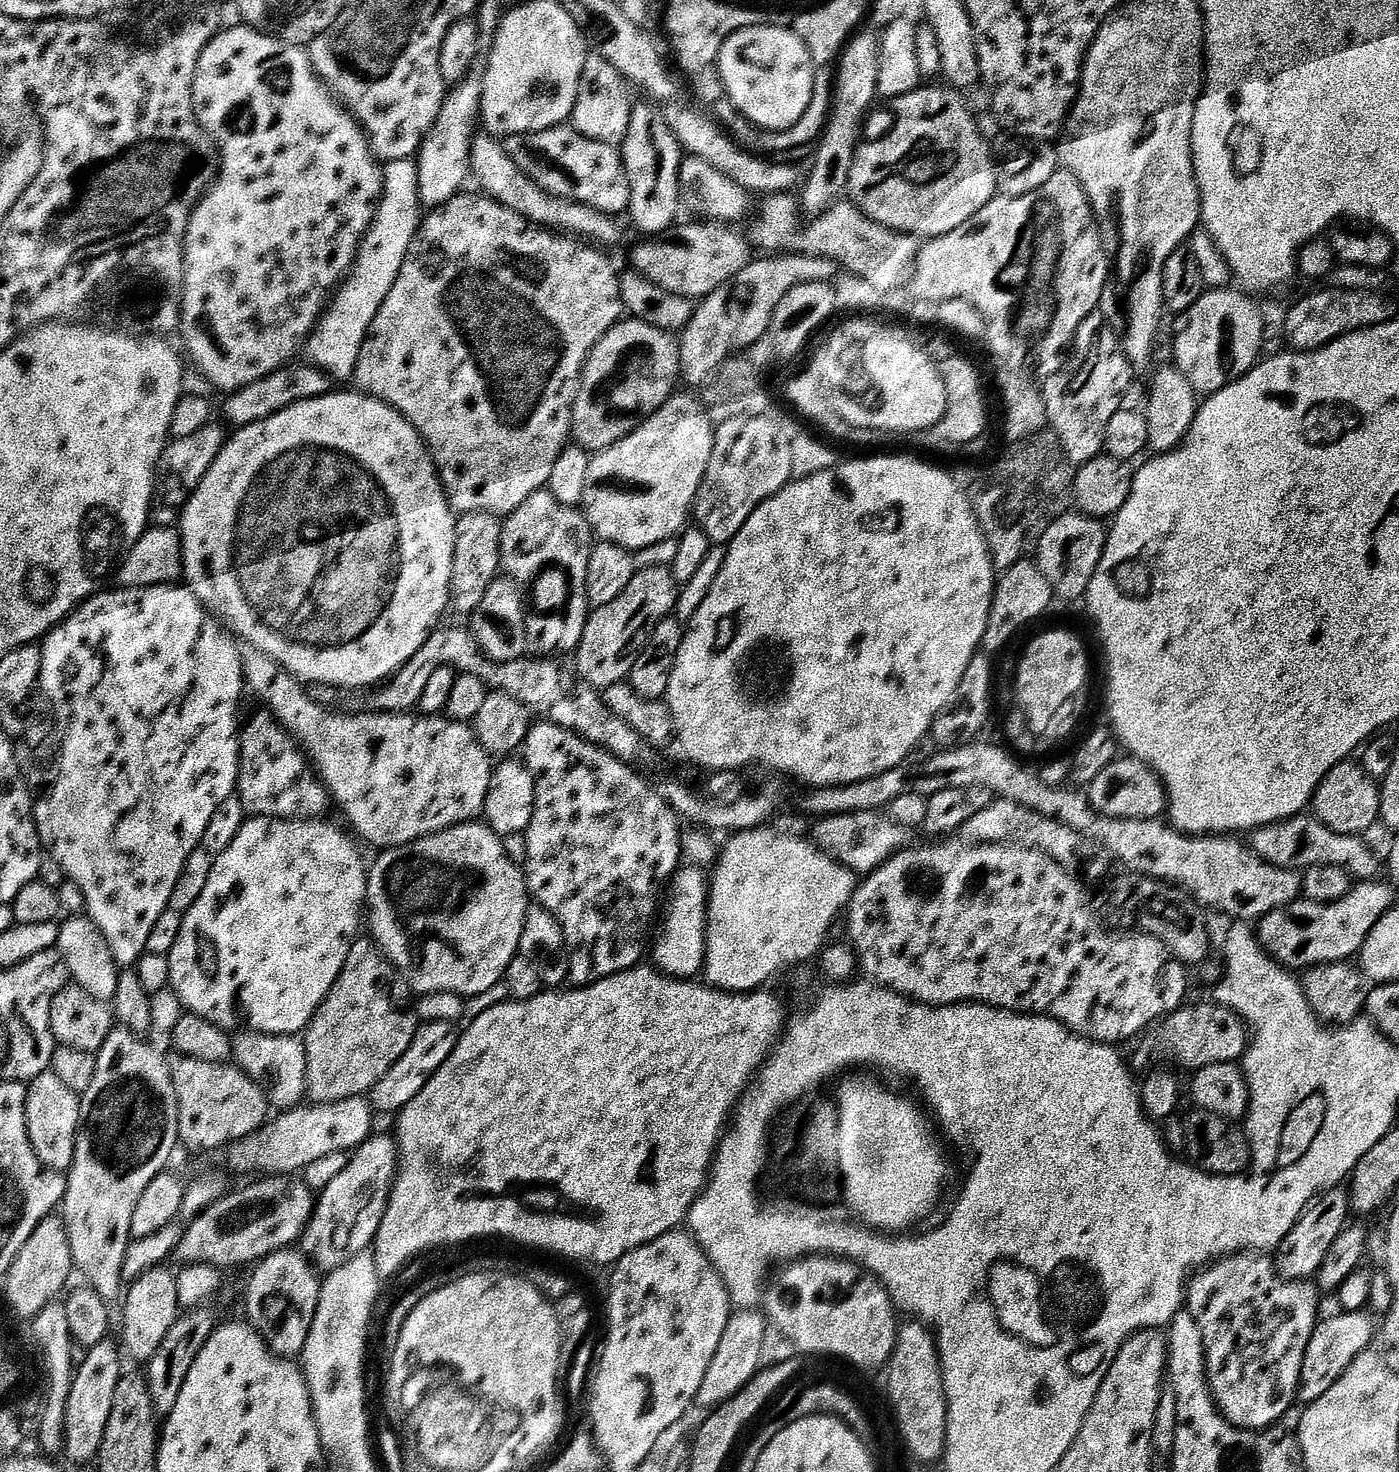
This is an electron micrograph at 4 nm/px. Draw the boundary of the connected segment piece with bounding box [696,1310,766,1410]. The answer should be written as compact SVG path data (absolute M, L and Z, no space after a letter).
M733 1311L732 1317L726 1322L722 1342L718 1342L714 1362L710 1362L710 1370L706 1370L706 1378L702 1378L702 1386L696 1395L696 1404L701 1409L712 1410L717 1405L726 1403L757 1373L762 1364L760 1359L764 1356L764 1324L766 1328L765 1317L759 1311Z

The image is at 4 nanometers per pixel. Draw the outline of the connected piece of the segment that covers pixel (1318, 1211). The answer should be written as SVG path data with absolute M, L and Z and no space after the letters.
M1337 1186L1328 1192L1320 1193L1300 1215L1294 1230L1290 1230L1290 1234L1286 1234L1286 1238L1282 1238L1280 1245L1274 1249L1276 1269L1281 1278L1311 1281L1322 1266L1322 1262L1325 1261L1334 1240L1350 1224L1348 1216L1350 1217L1350 1205L1347 1187Z

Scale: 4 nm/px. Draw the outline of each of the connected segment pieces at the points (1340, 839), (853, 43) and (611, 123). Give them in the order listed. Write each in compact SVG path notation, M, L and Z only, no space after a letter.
M1312 814L1292 816L1288 820L1255 828L1250 834L1250 840L1252 851L1279 868L1303 870L1314 866L1342 866L1342 870L1349 872L1356 882L1375 880L1382 872L1381 857L1372 852L1364 839L1338 834Z
M875 31L863 32L853 35L844 45L834 68L834 95L830 101L830 115L815 145L816 157L812 160L812 169L808 176L806 172L806 179L798 192L800 211L808 218L823 217L824 211L847 193L848 178L858 147L856 131L859 130L868 107L878 100L880 42Z
M589 54L586 66L582 66L582 78L578 82L578 98L570 117L571 127L594 142L622 145L634 107L631 94L628 81L622 78L622 74L618 74L618 70L614 70L614 66L610 66L610 62L606 62L606 58Z

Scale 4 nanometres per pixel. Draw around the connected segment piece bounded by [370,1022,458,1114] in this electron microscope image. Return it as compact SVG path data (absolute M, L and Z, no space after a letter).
M421 1023L412 1036L412 1044L406 1050L406 1054L402 1054L402 1058L398 1058L398 1062L394 1062L394 1066L390 1066L390 1070L386 1070L383 1078L372 1088L370 1103L373 1109L377 1113L392 1112L391 1114L396 1114L407 1104L414 1102L414 1098L418 1098L418 1094L422 1094L422 1086L426 1086L426 1082L430 1082L430 1078L440 1069L442 1062L446 1062L446 1058L450 1058L450 1054L454 1054L457 1039L456 1024Z

